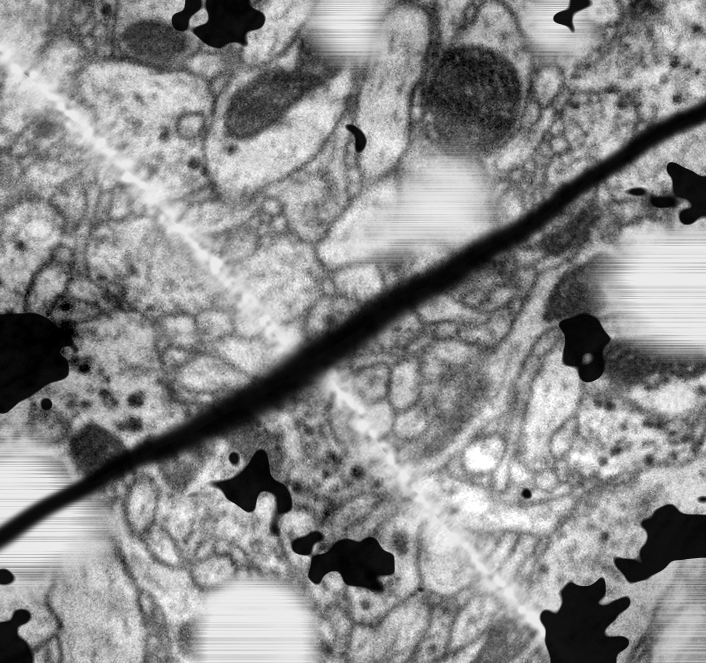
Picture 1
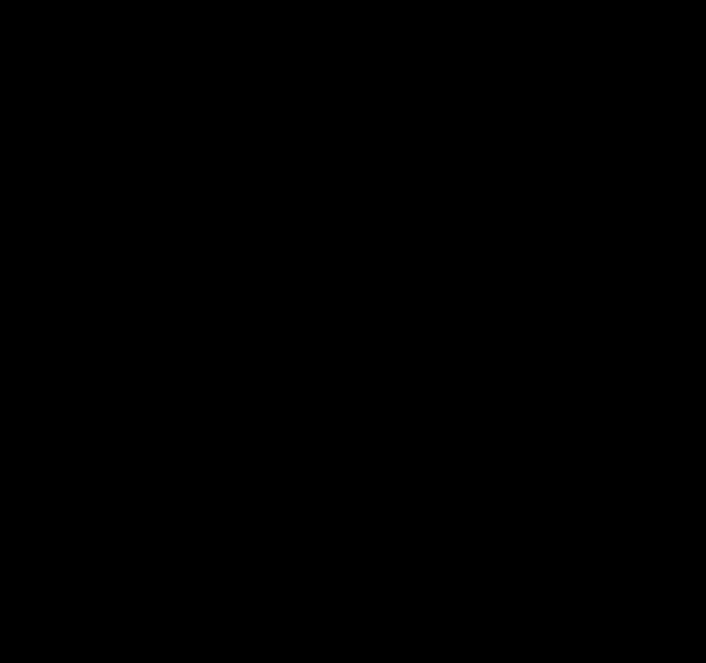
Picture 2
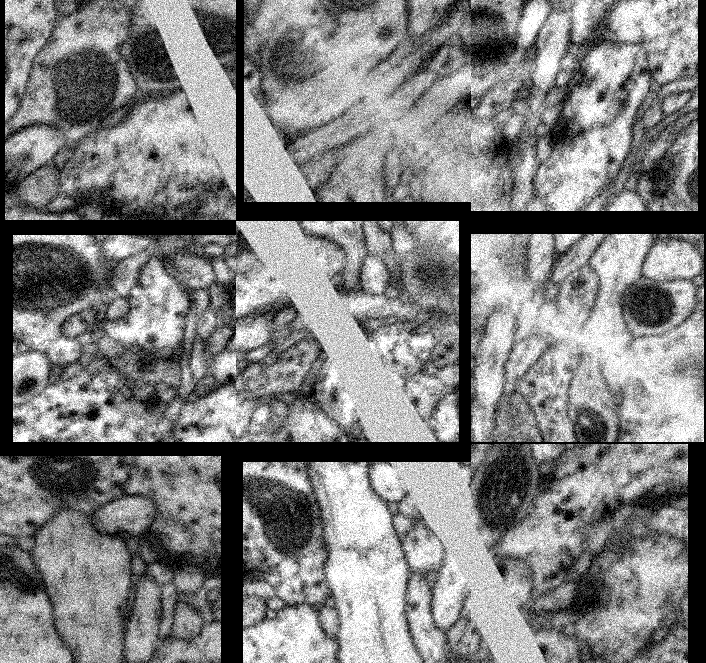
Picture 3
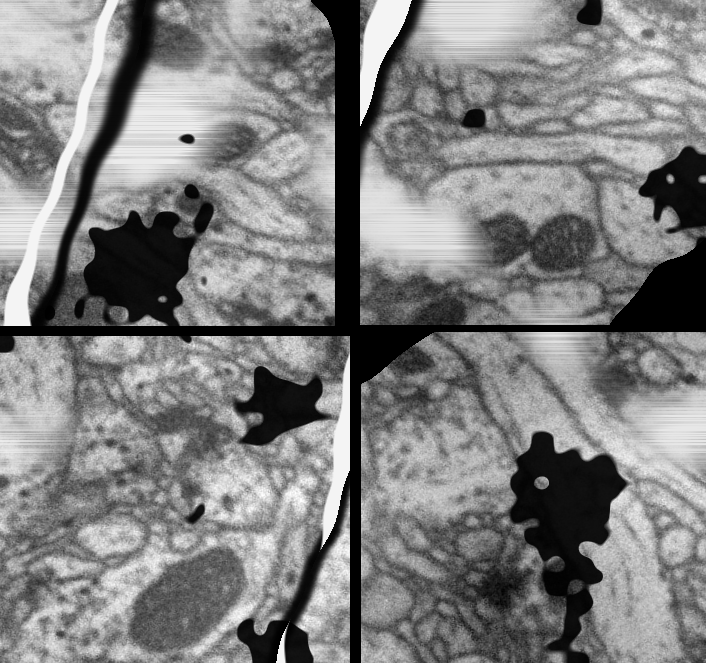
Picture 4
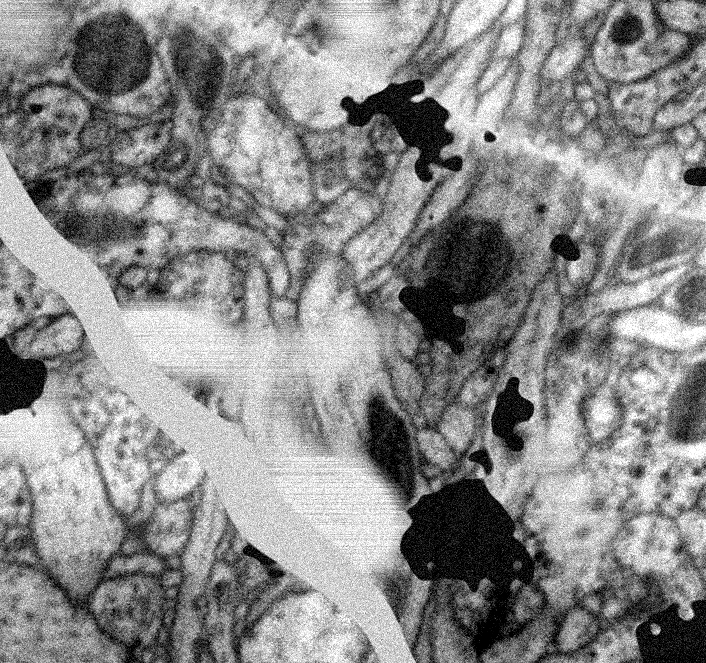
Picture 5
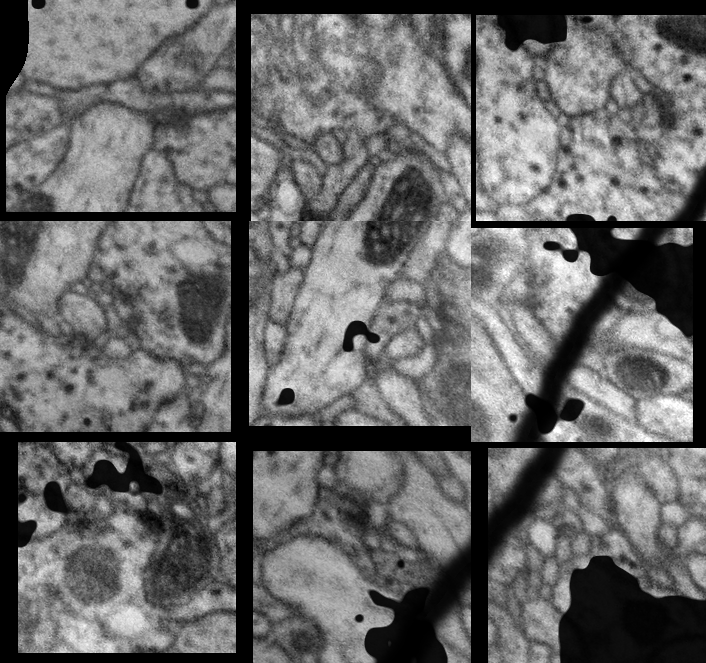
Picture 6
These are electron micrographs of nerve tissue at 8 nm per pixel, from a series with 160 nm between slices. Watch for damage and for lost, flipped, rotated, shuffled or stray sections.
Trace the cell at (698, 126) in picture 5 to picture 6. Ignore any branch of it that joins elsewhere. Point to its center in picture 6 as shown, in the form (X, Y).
(696, 535)

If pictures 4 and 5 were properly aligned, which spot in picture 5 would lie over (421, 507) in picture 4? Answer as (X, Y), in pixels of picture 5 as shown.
(221, 653)

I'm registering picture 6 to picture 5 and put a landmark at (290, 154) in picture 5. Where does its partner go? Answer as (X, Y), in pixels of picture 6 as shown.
(279, 506)

